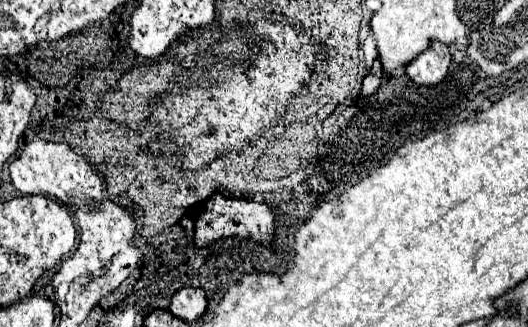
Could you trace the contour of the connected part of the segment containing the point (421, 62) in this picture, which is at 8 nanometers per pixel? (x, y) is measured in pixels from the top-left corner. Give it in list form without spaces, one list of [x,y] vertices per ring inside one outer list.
[[[441,43],[431,45],[431,49],[425,49],[415,61],[411,61],[411,67],[407,69],[407,75],[417,83],[417,85],[437,85],[447,77],[451,65],[451,53],[447,47]]]

